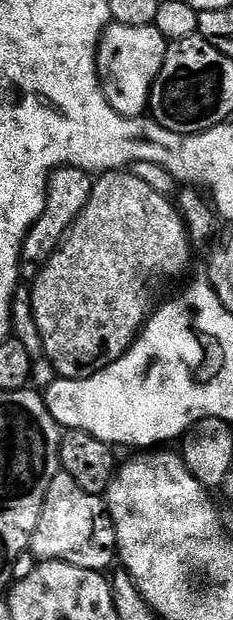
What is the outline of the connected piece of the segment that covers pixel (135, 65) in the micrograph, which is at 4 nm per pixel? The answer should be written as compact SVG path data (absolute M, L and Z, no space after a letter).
M116 23L106 27L101 36L101 46L97 53L97 76L101 79L101 92L109 104L125 119L140 119L149 107L149 98L153 95L157 78L159 83L166 70L165 54L170 44L156 26L128 27L125 23Z

